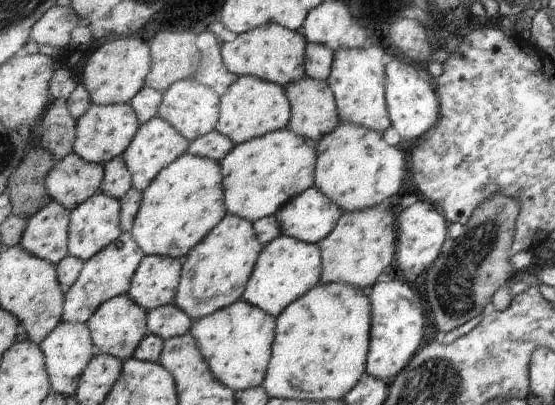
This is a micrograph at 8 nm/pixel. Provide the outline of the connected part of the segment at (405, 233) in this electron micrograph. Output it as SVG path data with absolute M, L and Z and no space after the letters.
M424 199L402 211L397 217L398 247L397 264L399 273L411 272L415 275L425 274L442 256L441 249L447 241L447 221L436 205Z

